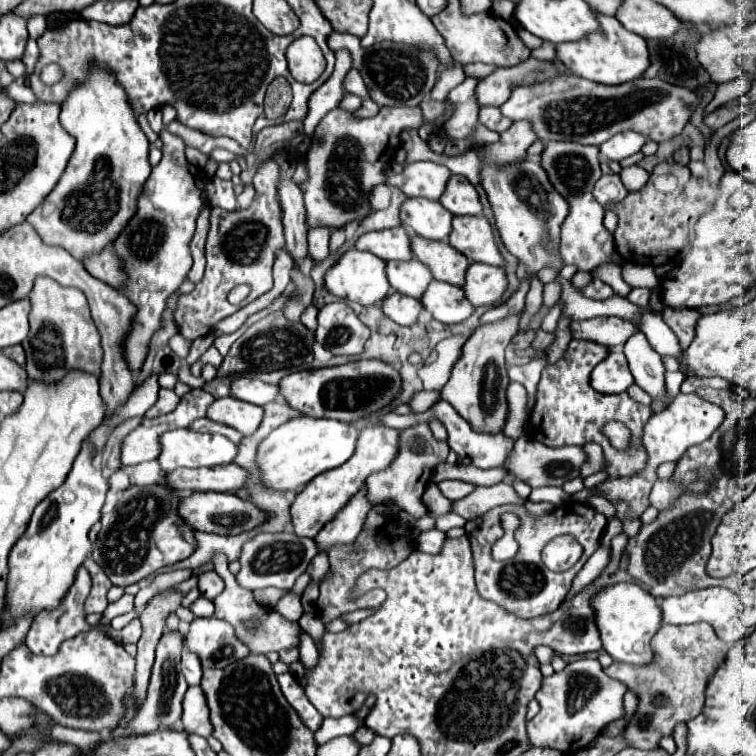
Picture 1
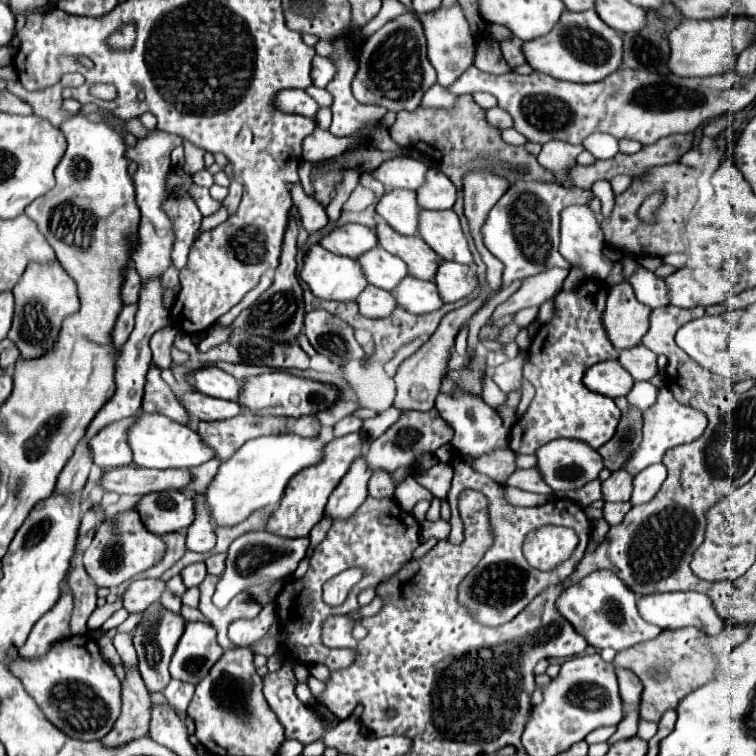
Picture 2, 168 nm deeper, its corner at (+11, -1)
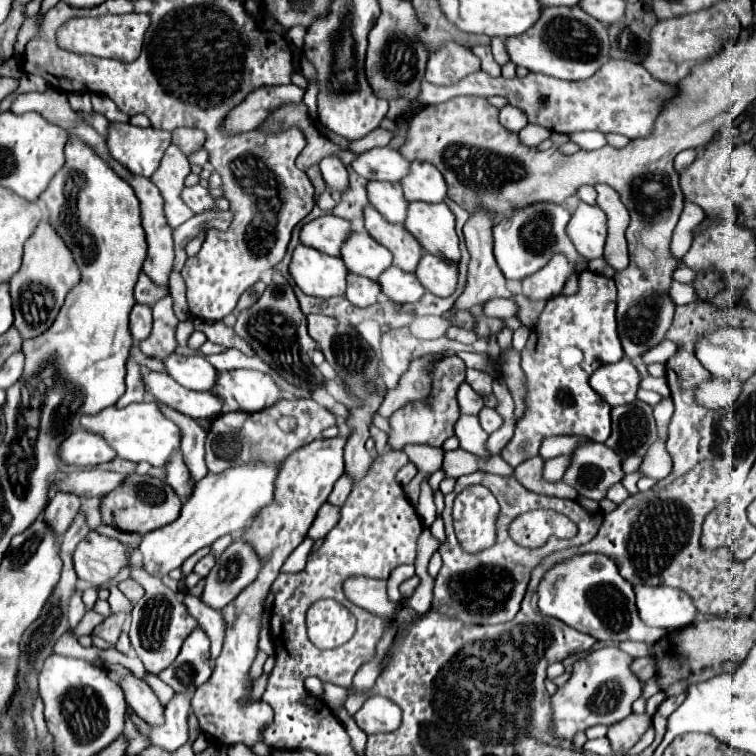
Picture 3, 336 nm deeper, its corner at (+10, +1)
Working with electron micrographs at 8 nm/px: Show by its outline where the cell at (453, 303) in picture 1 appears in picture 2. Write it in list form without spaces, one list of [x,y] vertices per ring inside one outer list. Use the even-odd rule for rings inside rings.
[[[408,277],[396,287],[396,301],[402,309],[414,315],[426,315],[438,311],[444,305],[436,291],[436,285],[432,281],[422,281],[416,277]]]

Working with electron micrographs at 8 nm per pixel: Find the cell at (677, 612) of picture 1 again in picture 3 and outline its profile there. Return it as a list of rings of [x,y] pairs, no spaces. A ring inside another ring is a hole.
[[[635,585],[637,609],[641,621],[649,627],[685,627],[695,621],[697,609],[689,595],[675,587],[649,587],[649,585]]]

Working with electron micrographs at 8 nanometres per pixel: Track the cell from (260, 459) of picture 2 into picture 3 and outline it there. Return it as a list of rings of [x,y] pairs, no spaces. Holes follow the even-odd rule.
[[[277,463],[231,467],[219,475],[209,473],[195,485],[193,493],[185,499],[177,521],[165,525],[165,529],[155,529],[143,535],[139,545],[139,553],[143,555],[143,571],[155,577],[163,577],[169,571],[181,567],[183,561],[201,547],[211,545],[221,535],[243,529],[261,507],[271,503],[275,477]]]

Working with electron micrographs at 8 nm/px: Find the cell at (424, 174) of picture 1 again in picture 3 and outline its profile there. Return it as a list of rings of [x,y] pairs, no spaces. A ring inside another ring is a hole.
[[[375,147],[351,163],[351,167],[369,181],[401,181],[409,173],[409,161],[391,147]]]

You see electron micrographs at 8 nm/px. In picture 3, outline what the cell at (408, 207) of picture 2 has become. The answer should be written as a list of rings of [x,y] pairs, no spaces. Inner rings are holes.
[[[369,181],[367,183],[369,203],[391,223],[403,223],[407,217],[407,199],[399,183]]]

